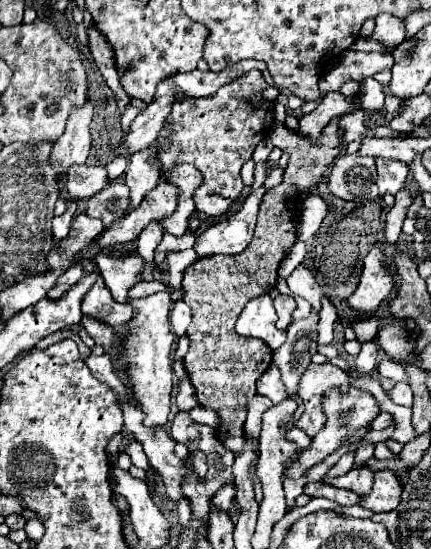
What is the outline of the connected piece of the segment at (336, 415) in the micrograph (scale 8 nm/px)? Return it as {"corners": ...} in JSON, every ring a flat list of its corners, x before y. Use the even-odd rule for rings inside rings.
{"corners":[[348,387,348,393,340,393,338,389,336,389,336,391,332,389,332,391,326,395,326,399,324,399,324,413,326,413,326,417,328,417,326,427,312,439,312,445,310,445,308,449,304,449,304,451,298,455,298,461,294,461,294,463,290,463,290,465,286,467,286,475,288,475,288,477,298,479,298,477,304,475,312,465,324,461,332,451,340,449,340,445,344,443,346,435,354,433,356,429,360,429,360,427,370,429,370,423,372,423,372,421,376,419,376,415,378,415,378,407,376,407,376,399,374,399,372,395,368,395,368,393,364,393,364,391,358,391,358,389,354,389,354,387]]}

